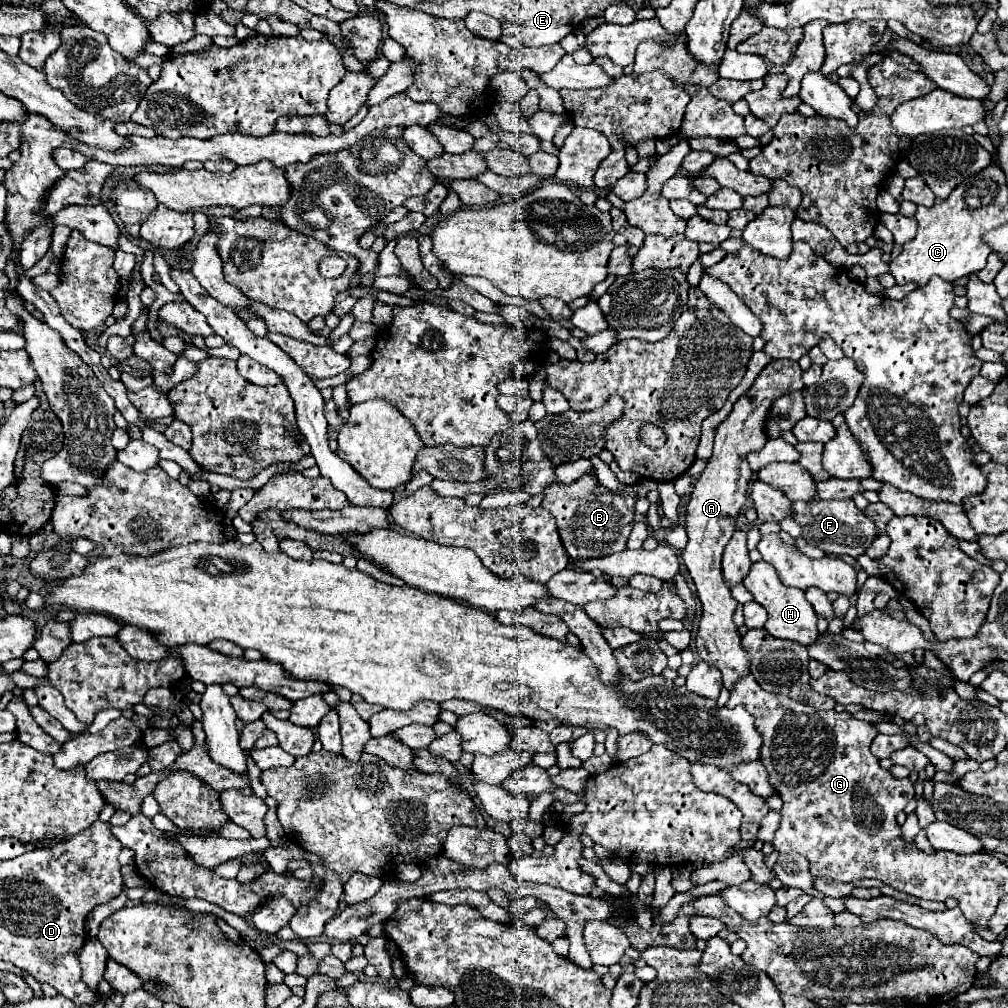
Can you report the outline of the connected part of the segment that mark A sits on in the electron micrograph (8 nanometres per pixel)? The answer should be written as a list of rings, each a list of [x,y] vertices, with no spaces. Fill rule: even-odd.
[[[777,359],[771,361],[759,373],[751,389],[733,403],[729,417],[717,425],[713,455],[705,471],[701,473],[699,481],[695,483],[695,489],[687,505],[685,529],[689,541],[681,551],[681,559],[695,581],[697,597],[701,599],[703,605],[703,617],[699,621],[695,645],[701,659],[715,665],[723,673],[723,685],[729,691],[733,689],[733,683],[741,679],[741,675],[749,675],[751,671],[749,671],[749,653],[745,651],[741,643],[741,635],[733,623],[733,613],[739,603],[733,599],[731,589],[725,583],[725,577],[721,575],[721,555],[737,527],[739,511],[747,503],[747,491],[749,491],[749,481],[753,471],[745,461],[745,457],[749,451],[759,451],[767,441],[765,415],[769,415],[769,405],[773,405],[773,401],[779,399],[781,395],[787,395],[797,389],[803,389],[799,363],[793,363],[789,359]],[[737,457],[741,457],[741,461],[737,461]]]

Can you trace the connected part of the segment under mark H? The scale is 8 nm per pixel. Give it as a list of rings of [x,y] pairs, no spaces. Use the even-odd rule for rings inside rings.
[[[765,561],[753,563],[751,569],[749,569],[749,575],[743,579],[743,585],[753,593],[755,601],[761,603],[765,607],[765,611],[769,613],[765,629],[773,637],[799,641],[801,645],[809,645],[811,641],[817,639],[817,635],[819,635],[819,631],[817,631],[817,615],[815,615],[811,603],[805,599],[805,593],[801,589],[785,587],[771,563],[765,563]]]

